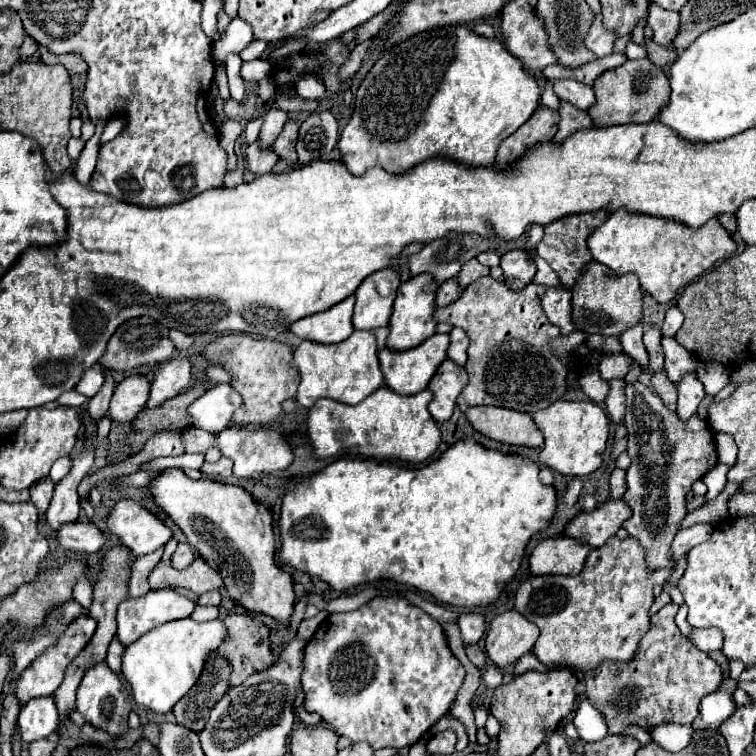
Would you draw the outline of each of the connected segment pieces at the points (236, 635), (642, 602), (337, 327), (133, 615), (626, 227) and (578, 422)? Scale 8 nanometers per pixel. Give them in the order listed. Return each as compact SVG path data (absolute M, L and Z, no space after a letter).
M232 614L224 620L226 638L218 652L232 662L230 684L244 682L250 674L264 672L274 664L274 654L268 642L268 626L250 616Z
M710 524L684 528L672 540L674 566L650 572L644 548L632 536L626 540L610 538L604 546L590 550L584 570L578 576L532 576L516 592L516 610L540 628L532 654L548 668L568 666L586 672L600 662L628 662L634 658L640 640L650 628L648 610L654 602L652 588L674 572L676 562L692 548L706 542L712 534Z
M354 296L344 298L336 306L306 316L302 320L296 320L288 326L292 334L296 334L302 340L310 340L316 344L336 344L346 340L354 328L352 328L352 308L354 308Z
M150 590L140 598L126 598L118 606L118 638L130 646L158 624L188 618L196 602L176 594L174 590Z
M620 208L614 210L592 236L588 236L588 248L596 262L608 266L618 276L634 272L640 278L640 288L656 302L664 304L718 260L730 256L736 250L736 244L718 218L708 220L702 228L694 230L676 220L632 214Z
M558 400L552 406L538 410L536 414L532 414L536 426L540 428L540 432L544 434L544 446L540 450L540 464L544 464L546 468L552 468L560 474L568 474L568 476L586 476L590 472L594 472L596 468L600 468L602 464L602 454L606 450L606 442L608 442L608 416L602 410L602 406L594 404L594 402L568 402L568 400Z

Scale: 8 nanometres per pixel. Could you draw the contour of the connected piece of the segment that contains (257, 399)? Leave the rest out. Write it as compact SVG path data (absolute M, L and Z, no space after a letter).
M224 334L224 336L218 336L216 340L208 342L202 350L202 356L212 364L212 366L220 366L224 368L230 376L232 376L232 382L230 386L242 396L244 404L232 414L232 420L230 420L230 426L238 424L238 426L250 426L250 424L256 424L256 426L270 426L270 424L276 424L278 420L284 418L284 410L282 410L282 402L288 400L288 398L294 398L296 394L296 370L290 368L290 356L292 356L292 348L284 342L278 342L278 340L254 340L250 336L234 336L234 334Z

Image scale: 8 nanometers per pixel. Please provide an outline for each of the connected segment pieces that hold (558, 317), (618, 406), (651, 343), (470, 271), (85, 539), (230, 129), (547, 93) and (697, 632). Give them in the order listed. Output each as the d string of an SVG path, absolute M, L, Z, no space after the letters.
M558 284L556 288L546 288L540 302L544 314L562 330L562 334L570 334L576 330L570 322L570 298L572 294L568 294L566 286Z
M610 380L610 392L604 400L606 412L614 424L620 424L624 420L624 380Z
M652 326L644 332L644 346L646 346L646 352L648 352L648 368L652 374L660 372L662 370L662 364L664 364L664 356L662 356L662 346L660 346L660 340L662 340L662 334L660 334L660 328Z
M474 258L474 260L468 260L468 262L462 266L462 270L460 270L460 274L456 276L456 280L460 280L462 286L468 286L468 284L472 284L476 278L486 276L488 272L490 272L490 270L488 270L486 266L482 266L482 264Z
M68 522L56 530L58 548L70 550L70 552L84 552L84 554L98 552L102 548L104 540L106 540L106 534L102 534L92 524Z
M236 120L222 122L222 126L220 126L220 144L228 152L228 170L236 168L238 156L234 154L234 142L240 134L242 134L242 124L240 122L236 122Z
M546 82L546 90L544 90L544 94L542 94L542 104L546 106L546 108L550 108L550 110L560 110L560 100L556 98L556 94L552 92L552 86Z
M692 628L690 642L696 648L704 650L704 652L714 652L714 650L720 650L722 648L722 634L716 628L708 628L708 630Z

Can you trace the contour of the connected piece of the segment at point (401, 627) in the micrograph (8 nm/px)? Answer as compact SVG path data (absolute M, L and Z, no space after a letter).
M374 598L358 610L330 614L304 648L304 708L320 714L338 736L346 736L352 742L366 740L374 750L416 744L450 712L462 684L464 668L450 652L442 626L404 598Z

